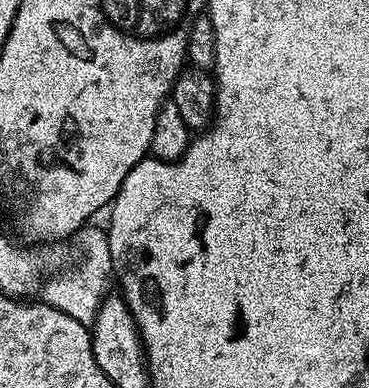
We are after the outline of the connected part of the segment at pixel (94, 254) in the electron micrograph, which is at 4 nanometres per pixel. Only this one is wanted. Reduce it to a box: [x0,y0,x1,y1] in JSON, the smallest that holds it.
[41,222,113,326]

